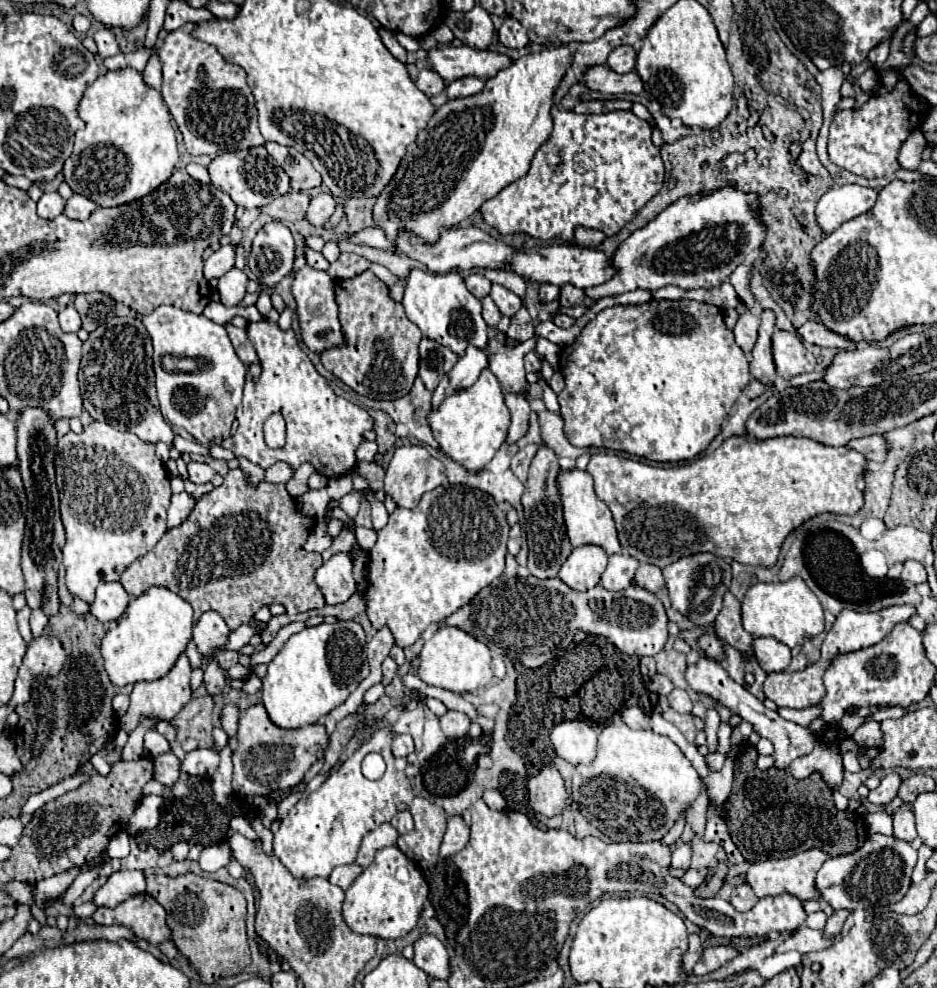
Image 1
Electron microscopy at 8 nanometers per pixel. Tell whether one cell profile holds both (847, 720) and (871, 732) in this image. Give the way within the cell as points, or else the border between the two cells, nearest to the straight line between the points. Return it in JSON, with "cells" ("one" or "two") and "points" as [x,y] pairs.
{"cells":"two","points":[[852,737],[855,734],[855,731],[857,731],[857,729],[861,727],[863,723],[866,723]]}

